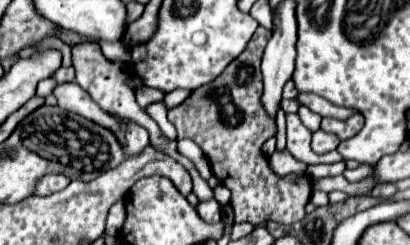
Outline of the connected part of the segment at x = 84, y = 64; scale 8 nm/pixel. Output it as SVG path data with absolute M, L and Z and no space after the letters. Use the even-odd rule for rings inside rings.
M83 43L83 45L73 47L73 67L75 67L75 71L77 71L75 83L77 83L79 87L83 87L83 89L91 95L91 99L93 99L103 111L115 113L115 115L119 115L119 117L123 117L123 119L131 119L133 123L145 127L145 129L149 131L149 137L151 137L149 141L151 141L151 145L153 145L157 151L161 151L161 153L173 157L177 163L181 163L181 165L191 173L195 195L197 195L199 199L211 199L211 197L213 197L213 189L207 185L205 179L201 179L199 171L195 169L195 165L193 165L187 157L181 157L181 153L177 151L177 141L165 141L165 137L161 137L161 131L159 131L157 123L137 105L137 101L135 101L135 91L125 85L125 79L129 77L129 73L125 73L127 69L125 69L123 63L113 63L113 61L105 59L103 53L99 51L99 47L97 47L95 43Z

